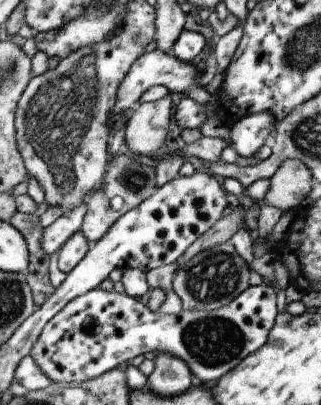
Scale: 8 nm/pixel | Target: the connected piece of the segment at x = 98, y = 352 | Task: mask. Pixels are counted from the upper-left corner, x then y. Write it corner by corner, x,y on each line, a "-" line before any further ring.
264,283
249,286
229,303
216,310
206,312
181,309
177,314
170,315
154,313
136,298
129,297
125,293
116,293
114,290
106,292
93,288
87,293
71,298
45,322
28,355
51,382
64,384
93,379
114,367
127,364
129,359
146,351
154,354
167,352
185,361
192,375
204,384
219,379
224,373
233,369
241,359
258,350
265,343
276,314
275,291

